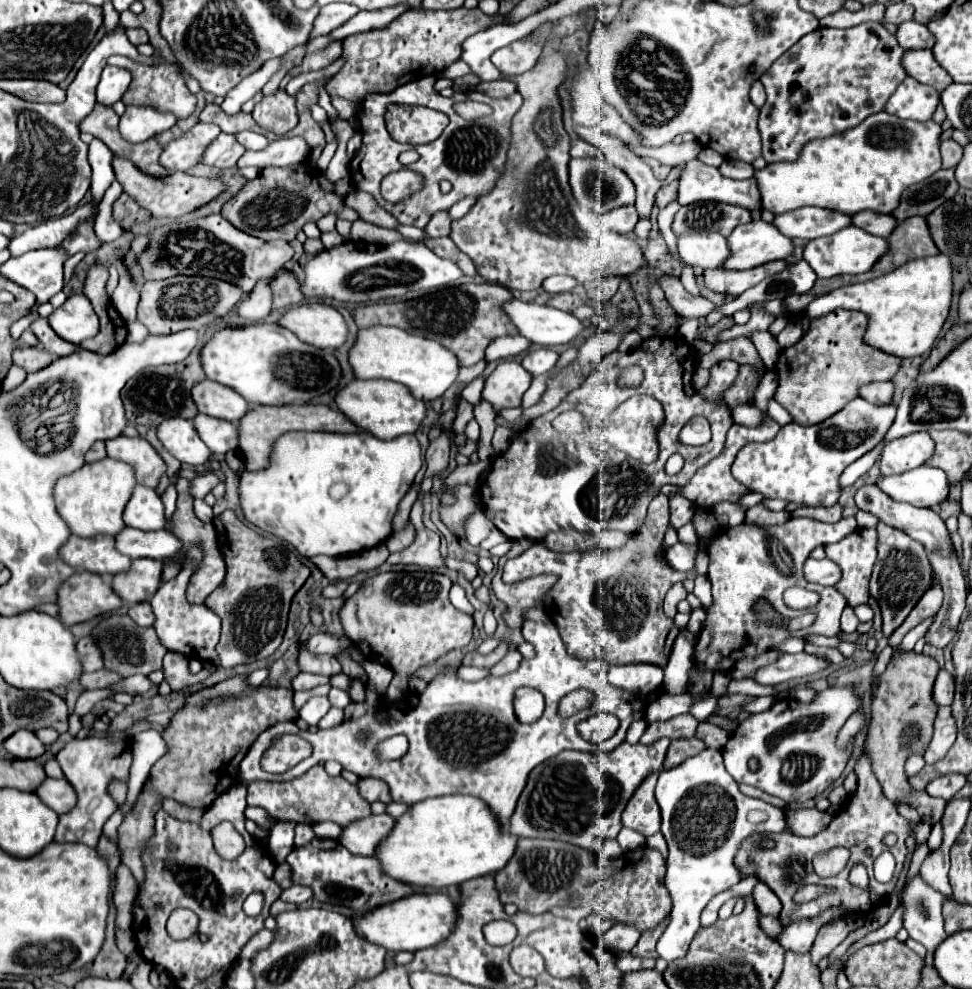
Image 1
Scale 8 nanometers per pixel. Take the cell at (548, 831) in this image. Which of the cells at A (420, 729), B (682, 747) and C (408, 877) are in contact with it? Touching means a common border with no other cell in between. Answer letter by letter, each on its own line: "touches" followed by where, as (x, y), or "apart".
A: touches (549, 758)
B: touches (665, 753)
C: touches (511, 833)

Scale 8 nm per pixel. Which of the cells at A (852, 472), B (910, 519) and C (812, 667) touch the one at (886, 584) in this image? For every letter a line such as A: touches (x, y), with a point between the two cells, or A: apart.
A: apart
B: touches (905, 534)
C: apart

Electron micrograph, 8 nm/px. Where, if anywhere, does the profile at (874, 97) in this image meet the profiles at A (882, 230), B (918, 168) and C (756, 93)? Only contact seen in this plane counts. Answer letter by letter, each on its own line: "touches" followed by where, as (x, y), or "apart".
A: apart
B: touches (823, 137)
C: touches (765, 93)

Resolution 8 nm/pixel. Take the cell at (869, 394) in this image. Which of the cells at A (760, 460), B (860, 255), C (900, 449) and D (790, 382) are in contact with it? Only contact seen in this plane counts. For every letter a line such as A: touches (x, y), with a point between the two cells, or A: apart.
A: touches (874, 402)
B: apart
C: apart
D: touches (870, 382)

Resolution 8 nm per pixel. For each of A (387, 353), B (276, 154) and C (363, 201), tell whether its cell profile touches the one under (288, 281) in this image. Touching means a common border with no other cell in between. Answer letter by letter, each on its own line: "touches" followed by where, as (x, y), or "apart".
A: apart
B: apart
C: apart

